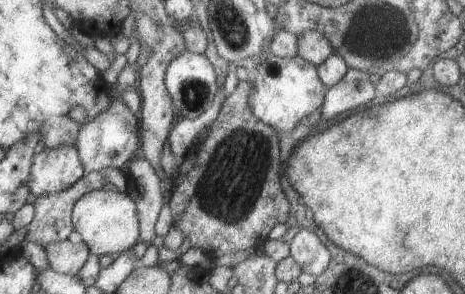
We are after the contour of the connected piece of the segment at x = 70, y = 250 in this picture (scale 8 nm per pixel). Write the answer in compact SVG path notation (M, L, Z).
M70 240L51 243L45 250L55 271L71 275L79 275L92 254L92 249L84 241L78 244Z

